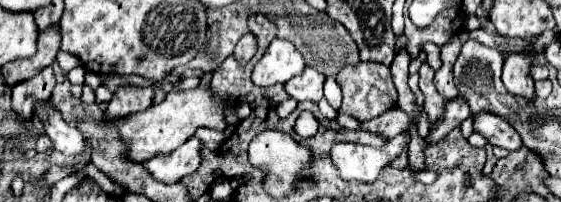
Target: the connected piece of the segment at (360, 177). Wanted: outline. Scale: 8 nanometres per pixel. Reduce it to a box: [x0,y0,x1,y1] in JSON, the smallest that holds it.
[332,132,410,182]

